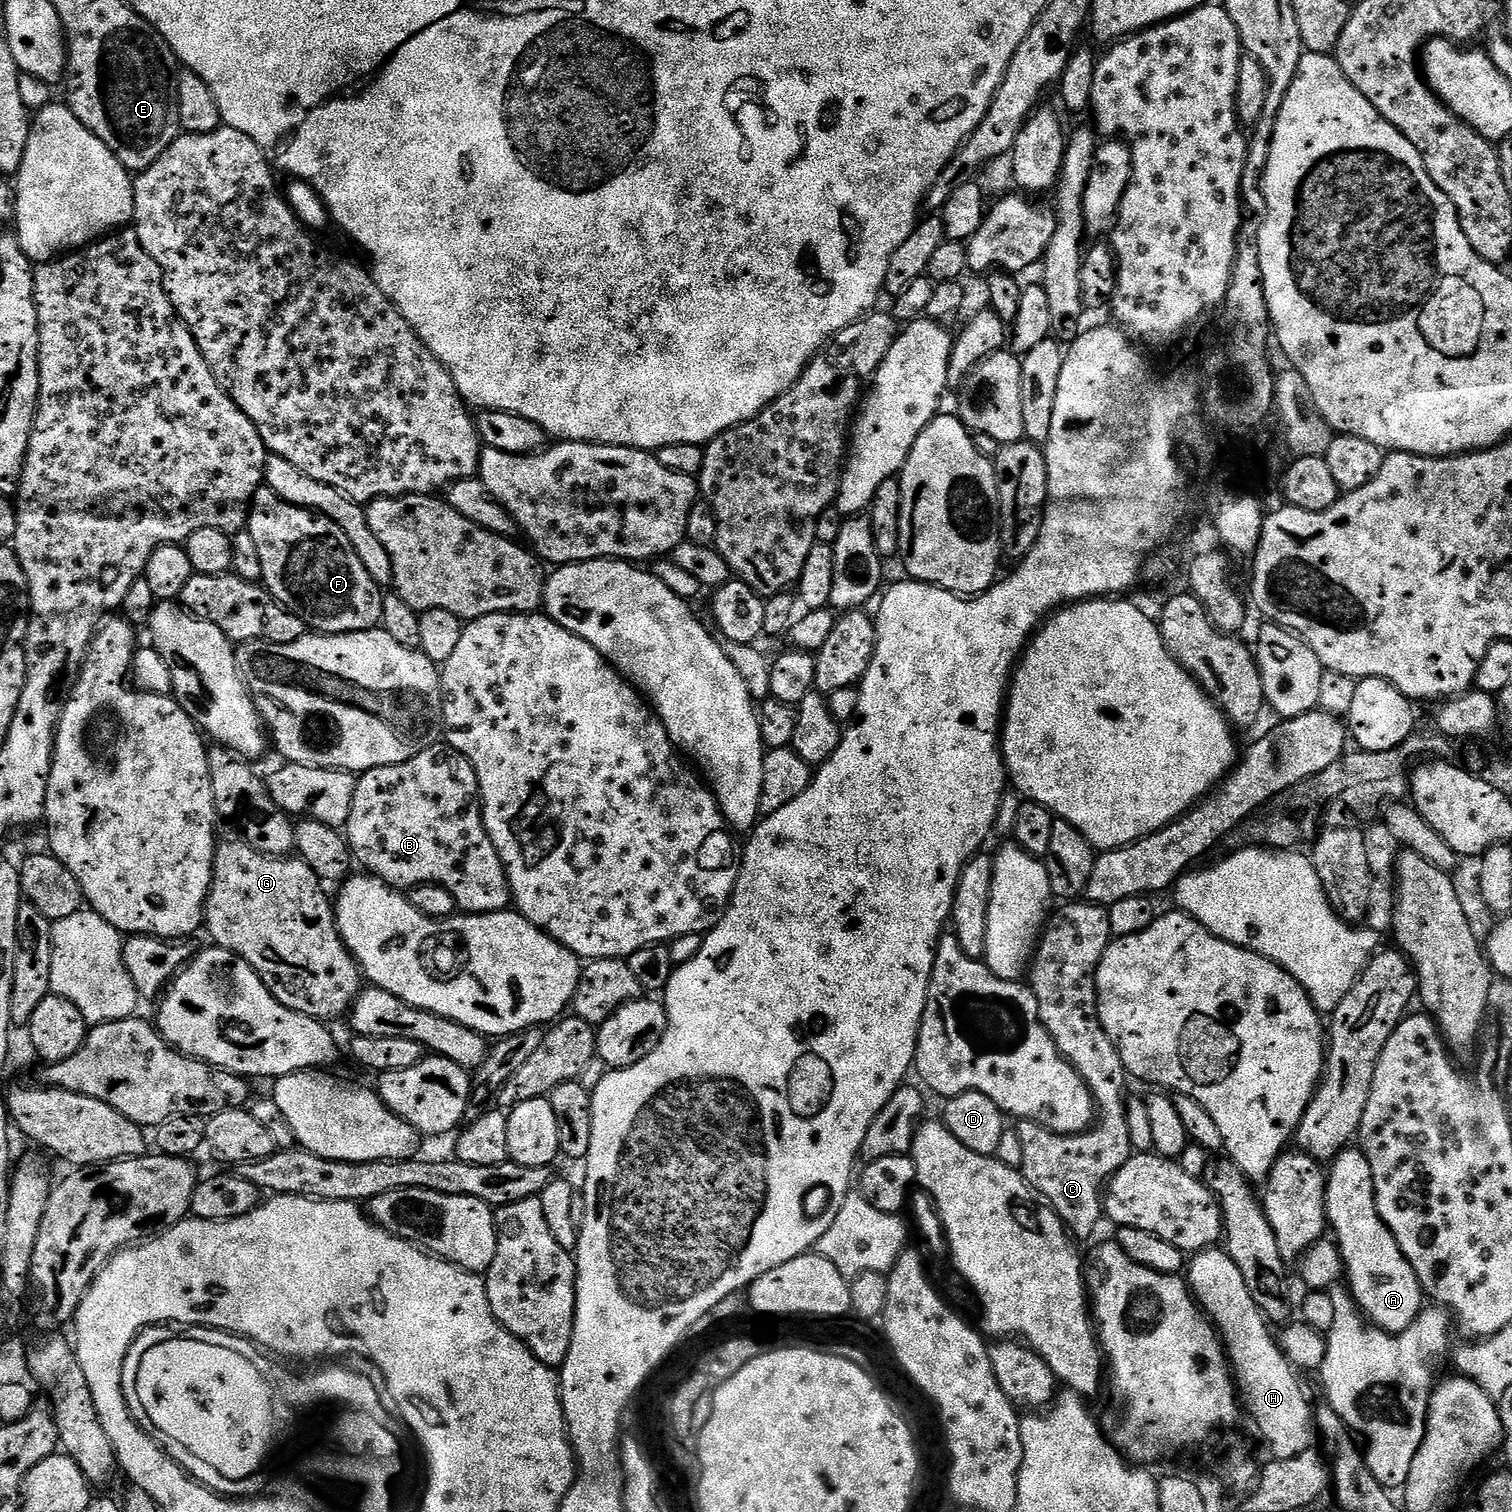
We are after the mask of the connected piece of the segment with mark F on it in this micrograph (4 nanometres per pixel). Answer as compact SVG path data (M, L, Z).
M262 486L252 500L246 530L254 538L254 543L258 545L258 555L262 557L264 587L279 604L301 616L309 629L320 634L350 634L369 632L379 625L385 593L381 585L376 584L370 576L370 570L362 566L362 558L358 558L350 538L346 538L344 531L333 520L309 508L290 506L278 498L278 494Z

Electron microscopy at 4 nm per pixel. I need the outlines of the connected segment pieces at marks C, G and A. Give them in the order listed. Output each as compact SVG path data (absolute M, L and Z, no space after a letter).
M1068 902L1065 908L1055 909L1054 915L1047 921L1046 931L1038 941L1034 959L1030 965L1030 987L1038 998L1038 1014L1042 1026L1050 1034L1050 1038L1058 1046L1060 1054L1074 1065L1080 1077L1088 1084L1098 1109L1098 1123L1086 1132L1076 1132L1073 1136L1062 1136L1059 1132L1051 1132L1033 1120L1021 1120L1015 1125L1018 1142L1022 1142L1022 1173L1033 1193L1042 1198L1043 1203L1060 1215L1060 1221L1073 1237L1088 1236L1100 1224L1100 1216L1105 1215L1102 1193L1106 1185L1122 1165L1133 1155L1130 1142L1130 1126L1126 1122L1126 1095L1124 1083L1130 1080L1124 1071L1124 1063L1114 1046L1114 1042L1106 1034L1096 1009L1096 971L1104 951L1108 949L1114 937L1108 908L1087 902Z
M243 838L235 839L228 840L225 844L223 841L216 845L216 857L212 867L212 885L208 891L208 903L204 905L204 924L206 925L206 932L208 928L209 934L212 935L211 943L215 947L225 948L235 956L242 957L259 974L262 982L270 990L270 994L274 994L274 998L278 998L278 1002L282 1002L282 1006L307 1016L313 1016L315 1020L321 1022L336 1020L343 1012L345 1015L362 991L362 973L360 965L357 964L355 958L350 954L350 950L344 945L344 940L340 937L340 931L336 928L334 904L330 896L328 900L327 894L324 893L325 885L318 878L318 874L314 874L314 870L310 870L310 866L306 866L306 862L295 855L267 856L251 848Z
M1349 1146L1343 1152L1339 1152L1336 1159L1331 1161L1326 1172L1324 1209L1328 1212L1328 1223L1331 1231L1336 1231L1337 1234L1335 1233L1335 1235L1337 1237L1352 1236L1352 1264L1354 1267L1360 1268L1360 1294L1358 1292L1358 1300L1362 1305L1363 1315L1375 1327L1386 1332L1404 1332L1421 1312L1426 1296L1420 1287L1414 1270L1410 1266L1410 1262L1402 1254L1394 1234L1385 1226L1378 1214L1370 1162L1359 1147Z

